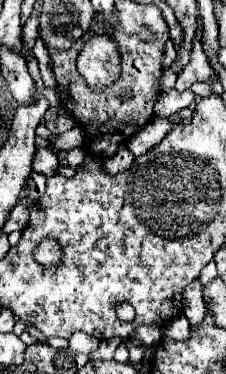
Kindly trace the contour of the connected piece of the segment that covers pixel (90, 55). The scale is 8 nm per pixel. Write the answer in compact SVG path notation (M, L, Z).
M105 36L91 38L77 56L77 70L81 72L81 76L85 76L85 80L91 88L109 86L119 76L119 68L121 68L119 64L121 64L121 54L117 52L117 44L113 44L113 40L109 40Z

